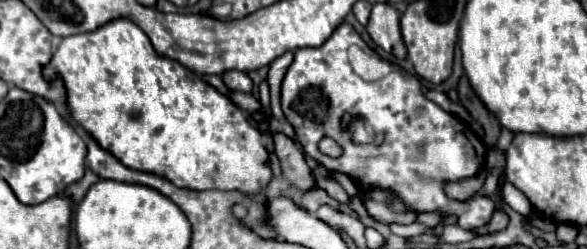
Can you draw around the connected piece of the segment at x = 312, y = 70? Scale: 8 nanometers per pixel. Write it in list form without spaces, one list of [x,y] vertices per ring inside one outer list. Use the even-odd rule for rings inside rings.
[[[342,22],[322,46],[298,48],[294,52],[294,62],[290,64],[282,82],[282,110],[286,120],[292,124],[304,152],[324,164],[328,170],[342,172],[356,180],[356,186],[364,192],[370,192],[372,188],[382,188],[398,196],[398,200],[414,212],[440,212],[442,216],[456,216],[458,226],[468,230],[486,226],[492,218],[492,212],[496,210],[492,198],[476,194],[460,202],[448,198],[442,190],[444,180],[456,182],[480,172],[486,156],[482,142],[464,122],[428,100],[422,94],[420,80],[412,74],[396,68],[386,78],[370,84],[362,78],[354,78],[354,70],[348,62],[348,48],[352,44],[368,50],[360,34],[350,24]],[[310,88],[314,88],[314,92],[326,94],[320,96],[320,112],[324,110],[324,100],[328,98],[330,102],[324,118],[320,118],[318,108],[310,104]],[[344,114],[366,120],[368,128],[384,134],[384,142],[380,146],[356,144],[348,130],[342,128]],[[322,136],[330,136],[342,146],[344,152],[340,158],[320,154],[318,142],[322,140]]]

